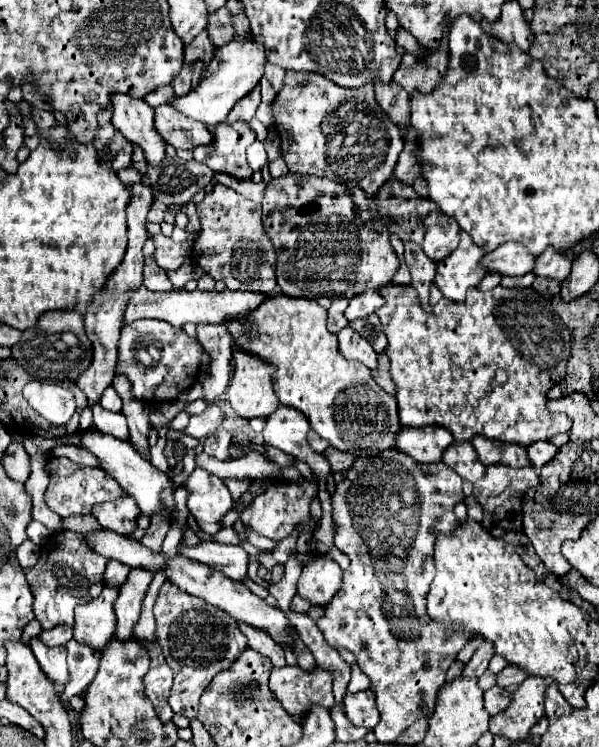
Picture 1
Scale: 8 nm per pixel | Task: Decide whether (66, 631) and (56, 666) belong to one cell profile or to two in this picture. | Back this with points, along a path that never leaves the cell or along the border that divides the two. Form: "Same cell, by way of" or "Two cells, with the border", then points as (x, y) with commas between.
Two cells, with the border (39, 637), (39, 639), (48, 648), (65, 646)

